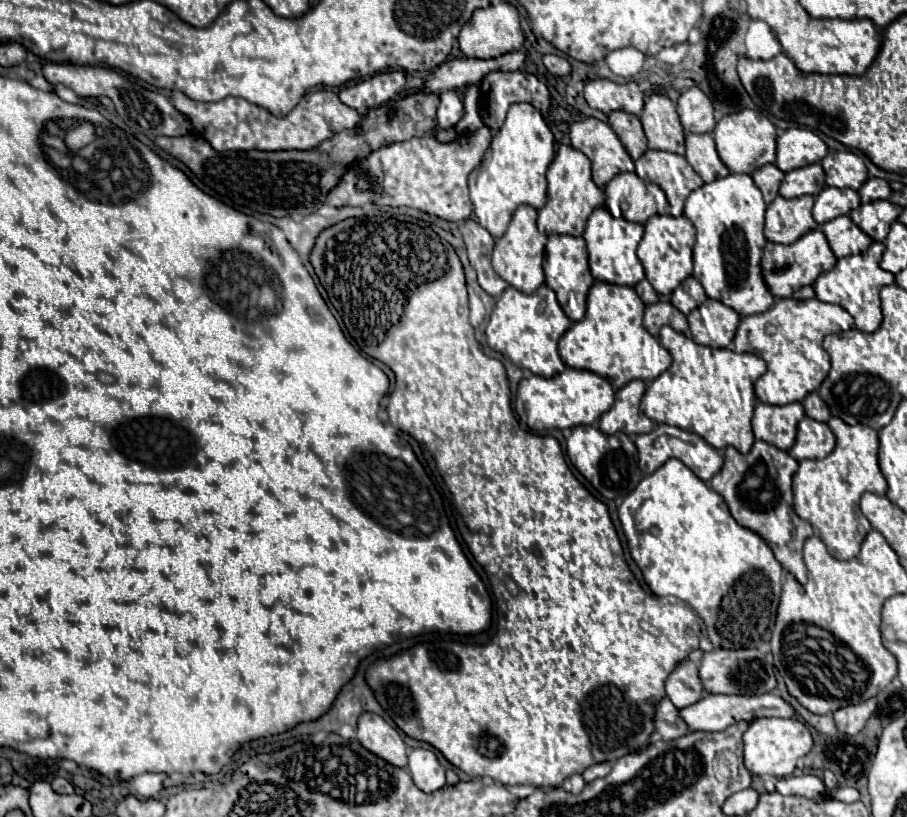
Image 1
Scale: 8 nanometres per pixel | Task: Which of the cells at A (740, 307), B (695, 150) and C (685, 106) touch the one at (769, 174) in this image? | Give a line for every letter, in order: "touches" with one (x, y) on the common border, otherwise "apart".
A: touches (758, 189)
B: apart
C: apart

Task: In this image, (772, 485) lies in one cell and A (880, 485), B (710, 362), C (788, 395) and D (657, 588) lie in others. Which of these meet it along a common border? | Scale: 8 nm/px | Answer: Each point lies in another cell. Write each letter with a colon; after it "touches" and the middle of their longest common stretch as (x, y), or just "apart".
A: touches (793, 501)
B: touches (738, 450)
C: apart
D: touches (746, 527)

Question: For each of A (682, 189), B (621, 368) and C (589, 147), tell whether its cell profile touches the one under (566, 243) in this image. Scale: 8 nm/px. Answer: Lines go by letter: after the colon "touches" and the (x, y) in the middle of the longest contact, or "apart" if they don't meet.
A: apart
B: touches (585, 305)
C: apart

